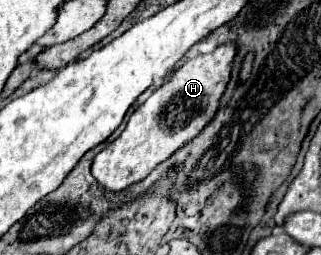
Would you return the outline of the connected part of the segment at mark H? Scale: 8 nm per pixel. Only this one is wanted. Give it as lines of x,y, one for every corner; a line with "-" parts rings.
227,42
209,54
199,54
181,66
173,78
151,94
141,106
137,106
121,136
95,156
91,172
97,182
111,192
119,192
133,182
143,180
159,162
167,160
177,148
195,138
217,110
219,98
229,82
235,52
235,44

